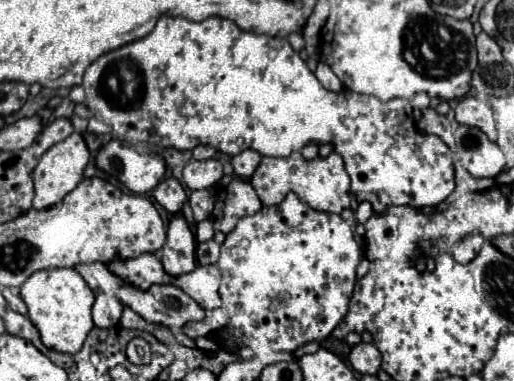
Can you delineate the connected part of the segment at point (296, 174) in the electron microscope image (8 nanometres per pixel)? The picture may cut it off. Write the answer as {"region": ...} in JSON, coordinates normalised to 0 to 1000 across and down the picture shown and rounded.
{"region":[[[570,399],[558,415],[523,415],[512,409],[504,441],[488,462],[488,488],[496,493],[500,514],[516,541],[535,541],[547,535],[547,525],[558,514],[558,504],[574,504],[597,541],[621,551],[621,556],[652,556],[660,562],[663,551],[683,541],[683,509],[679,488],[683,472],[671,451],[667,415],[656,399],[644,399],[636,415],[609,415],[593,420],[586,399]]]}

